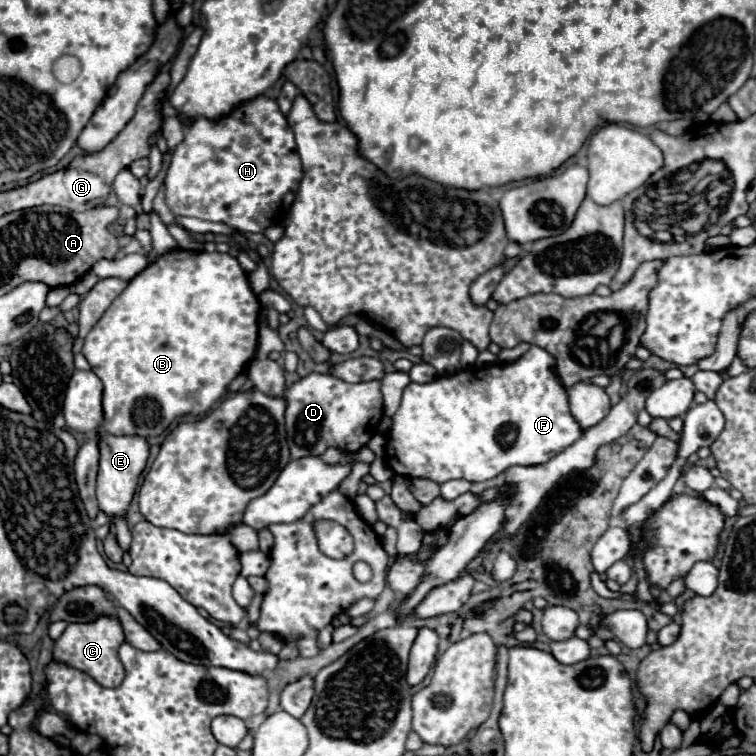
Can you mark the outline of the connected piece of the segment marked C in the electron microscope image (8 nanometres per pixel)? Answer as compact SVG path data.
M98 618L90 624L74 624L64 630L64 634L54 642L52 658L70 668L86 672L104 688L116 688L124 680L124 666L118 658L118 648L124 644L124 632L116 618Z

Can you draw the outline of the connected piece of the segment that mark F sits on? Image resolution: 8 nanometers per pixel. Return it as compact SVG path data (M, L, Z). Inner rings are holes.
M532 346L510 364L496 362L490 366L470 366L450 376L438 376L426 384L410 382L386 436L384 460L388 468L400 476L428 478L442 484L458 478L484 482L510 466L536 466L548 462L582 436L582 428L570 412L568 392L554 370L554 356L544 348Z

